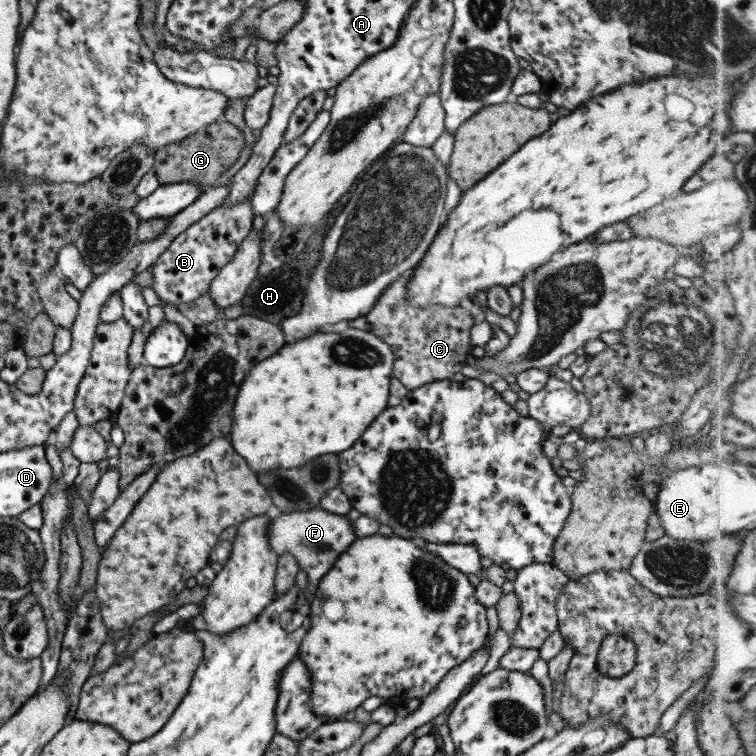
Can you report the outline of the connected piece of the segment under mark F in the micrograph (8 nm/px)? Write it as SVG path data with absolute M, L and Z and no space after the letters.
M318 507L281 514L268 522L266 531L269 546L276 556L288 552L296 558L300 570L306 574L306 590L309 592L315 590L321 577L331 568L333 560L357 539L352 523L345 516L330 514Z

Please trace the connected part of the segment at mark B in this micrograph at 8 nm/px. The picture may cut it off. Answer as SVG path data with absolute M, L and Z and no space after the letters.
M251 196L231 206L211 209L211 212L190 224L167 245L164 252L149 267L152 272L152 283L149 287L161 300L176 307L179 303L191 302L191 299L208 290L219 269L231 260L235 249L251 230L253 217L250 202Z

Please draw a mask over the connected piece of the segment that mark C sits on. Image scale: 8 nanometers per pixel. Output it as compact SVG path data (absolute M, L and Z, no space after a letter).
M405 272L384 289L367 314L347 320L348 326L371 333L391 347L394 357L392 376L403 384L407 391L419 388L435 380L451 379L462 366L473 361L469 344L469 329L474 322L468 315L465 304L449 308L440 304L414 306L406 298L406 284L412 275Z

